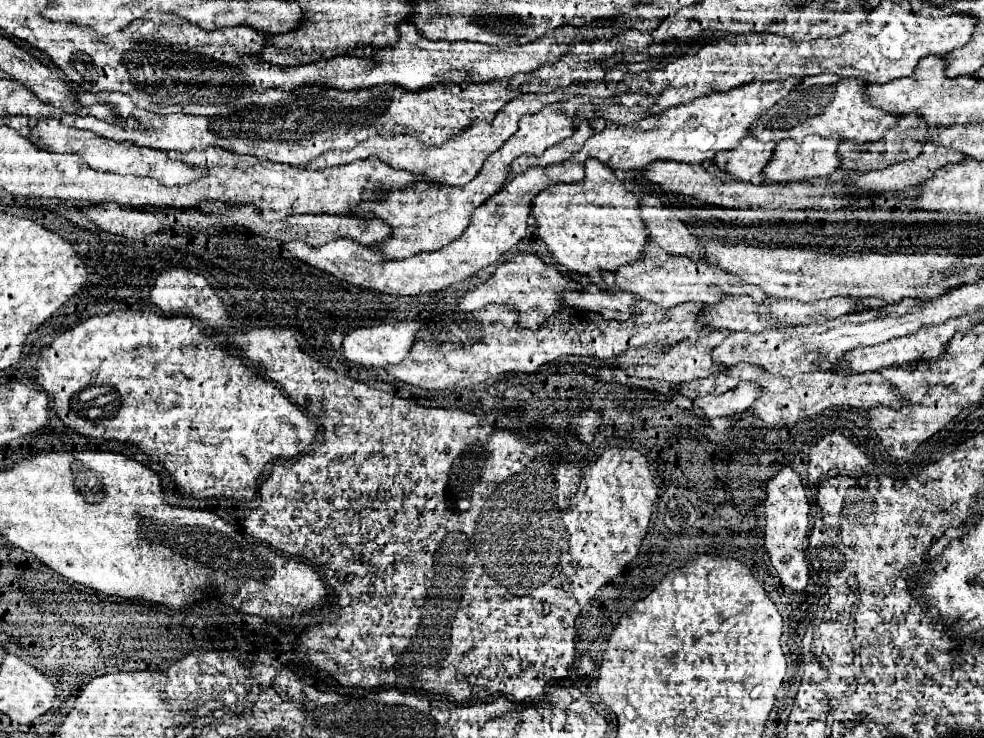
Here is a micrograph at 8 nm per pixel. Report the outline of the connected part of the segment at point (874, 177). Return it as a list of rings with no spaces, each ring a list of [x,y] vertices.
[[[925,143],[919,157],[895,163],[887,169],[869,171],[869,173],[847,173],[845,177],[851,179],[851,187],[861,189],[869,187],[869,191],[901,191],[907,187],[917,187],[937,167],[945,167],[945,163],[961,163],[961,155],[957,155],[949,147],[935,147],[933,143]]]

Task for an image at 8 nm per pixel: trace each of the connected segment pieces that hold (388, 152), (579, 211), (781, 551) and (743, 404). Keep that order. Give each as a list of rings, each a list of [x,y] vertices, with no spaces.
[[[521,93],[499,111],[499,115],[495,117],[493,123],[473,121],[473,125],[463,135],[459,135],[457,139],[449,139],[443,145],[425,147],[421,141],[407,137],[407,135],[389,137],[389,139],[385,139],[381,135],[373,135],[353,149],[353,159],[377,157],[383,163],[387,163],[389,167],[403,169],[403,171],[409,171],[413,175],[421,175],[429,183],[445,183],[445,185],[451,185],[451,187],[463,187],[465,183],[469,183],[479,173],[485,159],[493,151],[501,149],[501,145],[513,135],[513,131],[517,131],[517,123],[521,119],[521,115],[529,115],[533,111],[539,111],[543,105],[549,105],[549,103],[551,103],[551,95]]]
[[[599,161],[599,171],[585,171],[585,179],[581,183],[563,183],[553,185],[541,195],[533,199],[533,217],[537,221],[537,233],[553,253],[555,261],[573,273],[587,275],[595,281],[601,281],[599,275],[603,271],[615,271],[621,265],[635,263],[643,259],[645,245],[649,241],[649,231],[639,213],[641,199],[635,195],[635,189],[629,181],[617,179],[613,169]]]
[[[785,467],[781,475],[775,475],[769,481],[769,493],[765,499],[765,549],[771,557],[771,565],[775,567],[781,583],[793,591],[803,591],[809,581],[809,565],[805,557],[807,537],[809,537],[809,501],[805,495],[805,487],[799,475]]]
[[[741,383],[737,389],[727,391],[723,395],[705,395],[693,399],[693,409],[703,411],[705,423],[701,425],[707,425],[715,417],[729,417],[749,409],[759,393],[761,391],[755,383]]]

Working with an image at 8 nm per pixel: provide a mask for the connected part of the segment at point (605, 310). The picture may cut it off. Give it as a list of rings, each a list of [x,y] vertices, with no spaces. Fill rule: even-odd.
[[[589,283],[581,295],[565,295],[569,303],[573,303],[575,309],[581,311],[595,311],[601,313],[603,317],[609,319],[627,319],[631,315],[633,305],[637,299],[629,293],[613,293],[613,291],[603,291],[599,285]]]

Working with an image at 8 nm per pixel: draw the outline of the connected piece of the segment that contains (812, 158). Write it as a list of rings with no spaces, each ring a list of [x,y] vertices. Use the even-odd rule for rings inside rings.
[[[809,135],[803,139],[803,143],[793,143],[791,139],[785,139],[775,145],[773,157],[769,163],[763,167],[761,177],[765,183],[791,183],[791,181],[801,181],[807,177],[829,177],[839,169],[839,159],[837,159],[837,143],[839,139],[823,139],[819,135]]]

